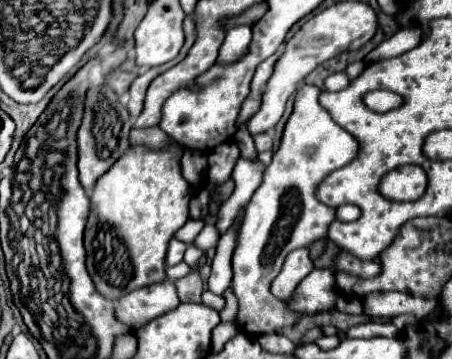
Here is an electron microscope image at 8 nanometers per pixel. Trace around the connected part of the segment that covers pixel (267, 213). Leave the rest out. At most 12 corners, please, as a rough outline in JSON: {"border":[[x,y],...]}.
{"border":[[298,89],[232,257],[250,335],[300,319],[270,293],[290,251],[328,235],[316,185],[358,141]]}

